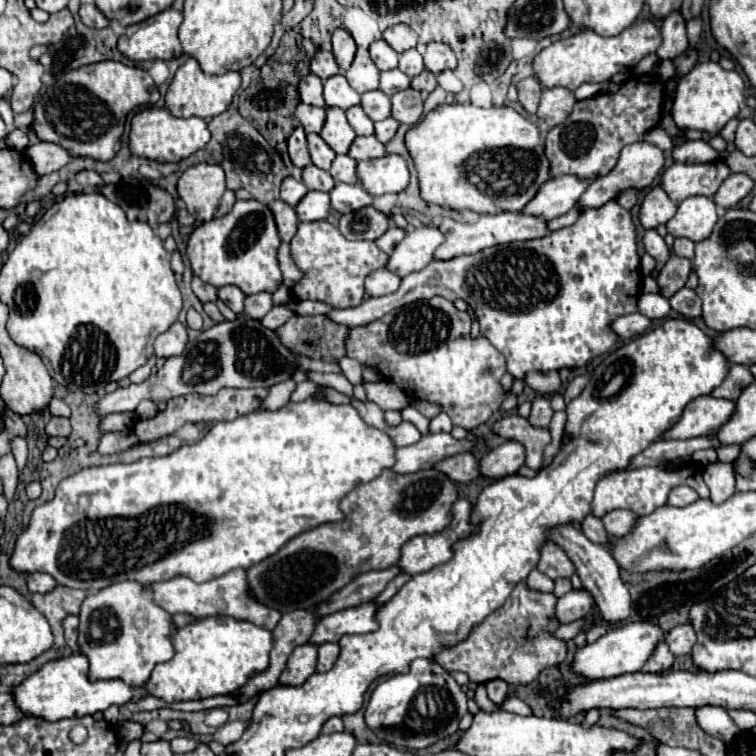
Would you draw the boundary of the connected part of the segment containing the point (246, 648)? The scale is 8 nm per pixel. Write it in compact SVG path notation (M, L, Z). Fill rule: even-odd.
M215 615L177 629L173 643L177 649L175 657L167 663L159 663L145 683L149 695L155 695L167 703L227 695L241 689L253 675L263 673L269 667L273 633L249 621Z

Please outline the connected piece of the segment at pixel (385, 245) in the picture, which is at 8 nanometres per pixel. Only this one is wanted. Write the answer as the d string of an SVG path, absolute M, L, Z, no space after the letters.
M389 227L375 243L377 243L377 247L381 249L381 251L385 251L385 253L393 253L393 247L405 237L405 229L401 229L401 227Z

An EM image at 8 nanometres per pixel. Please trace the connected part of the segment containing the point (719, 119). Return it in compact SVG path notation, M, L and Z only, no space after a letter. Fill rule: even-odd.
M715 61L697 63L677 85L677 95L673 103L673 121L681 129L699 129L707 133L719 133L723 125L737 117L745 101L745 83L737 71L725 71Z

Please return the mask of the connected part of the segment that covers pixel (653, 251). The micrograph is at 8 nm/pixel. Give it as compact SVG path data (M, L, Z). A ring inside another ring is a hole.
M649 229L643 237L643 245L647 249L647 253L659 263L659 265L665 265L671 257L671 251L667 247L667 243L663 241L663 237L655 231L655 229Z

